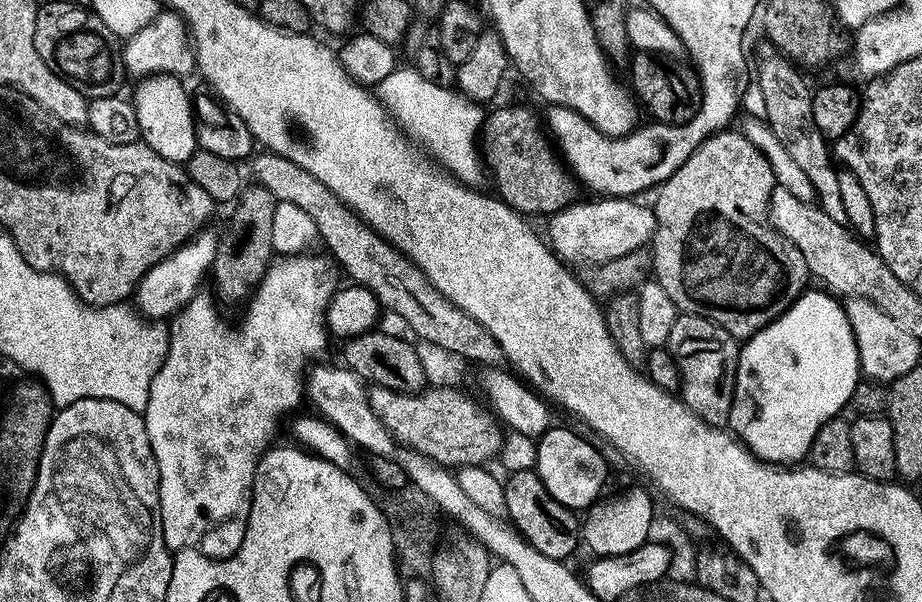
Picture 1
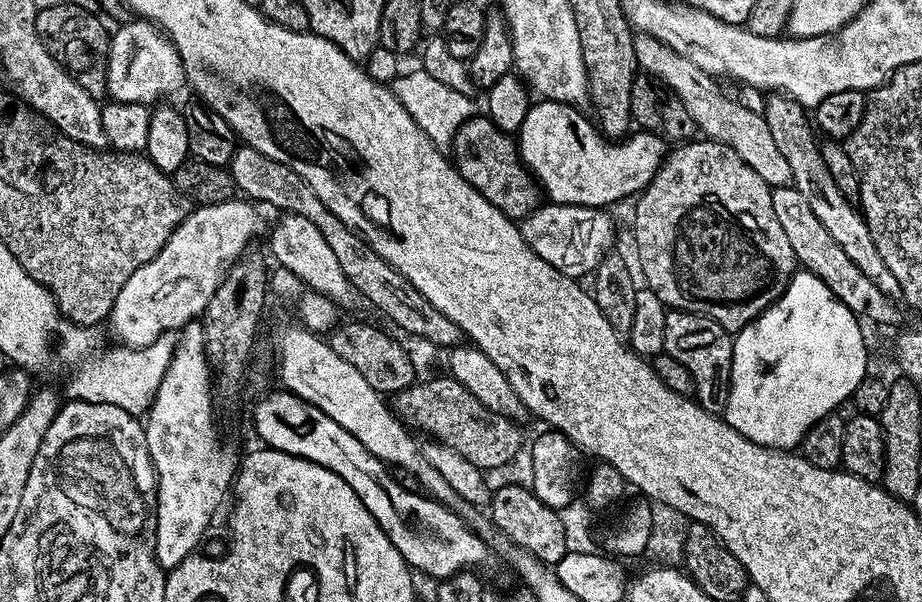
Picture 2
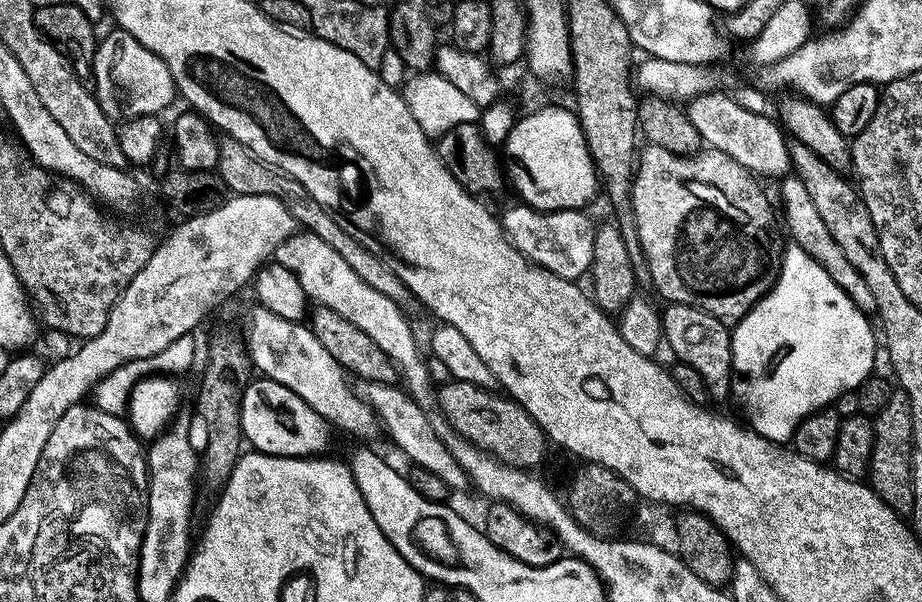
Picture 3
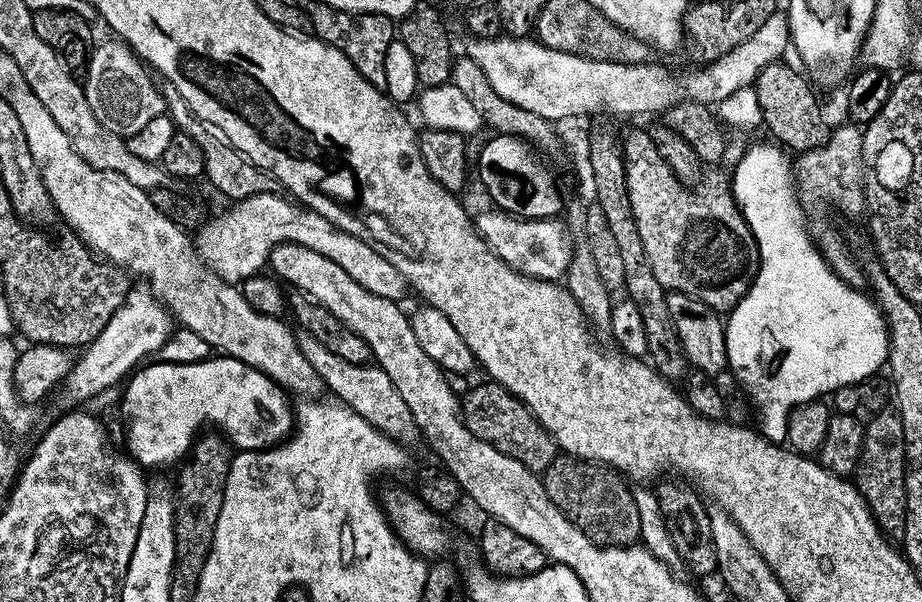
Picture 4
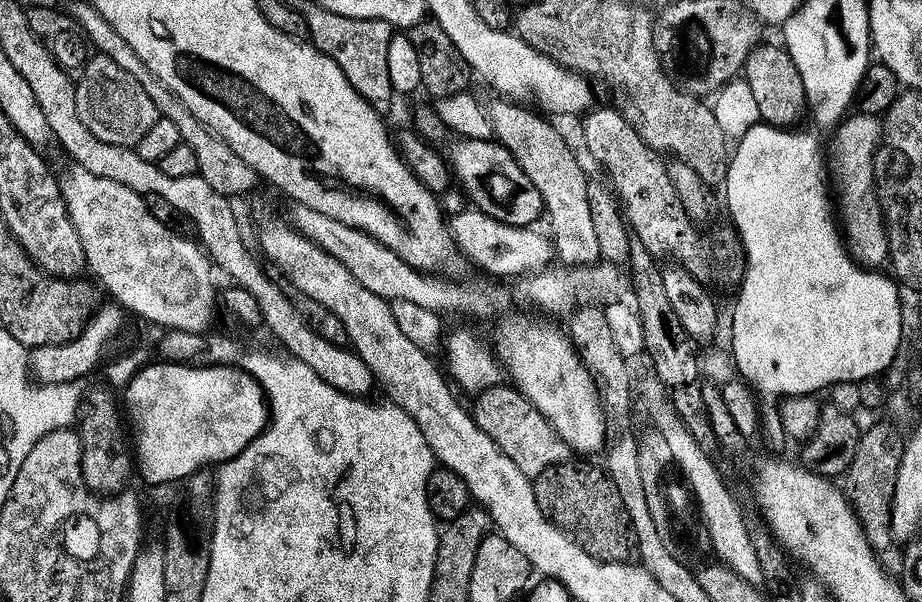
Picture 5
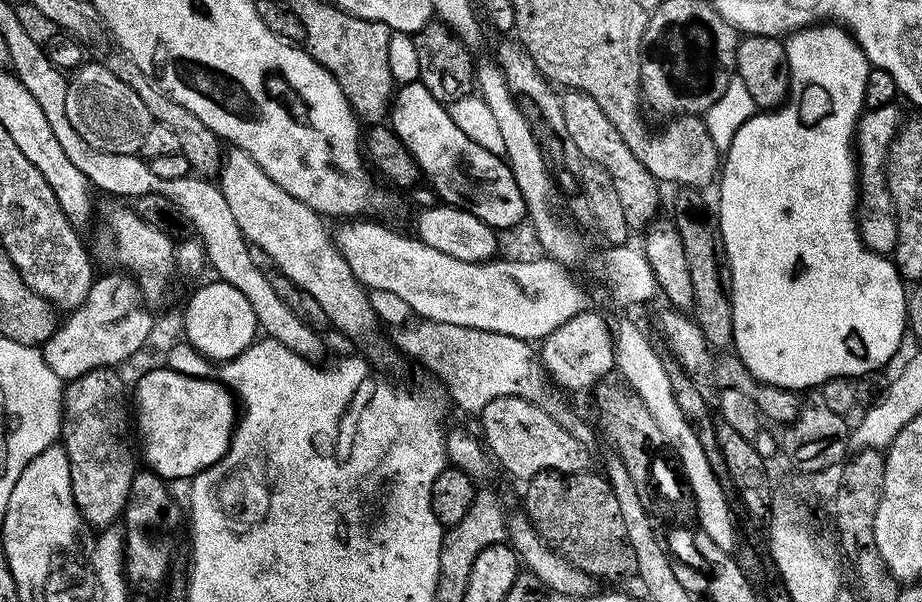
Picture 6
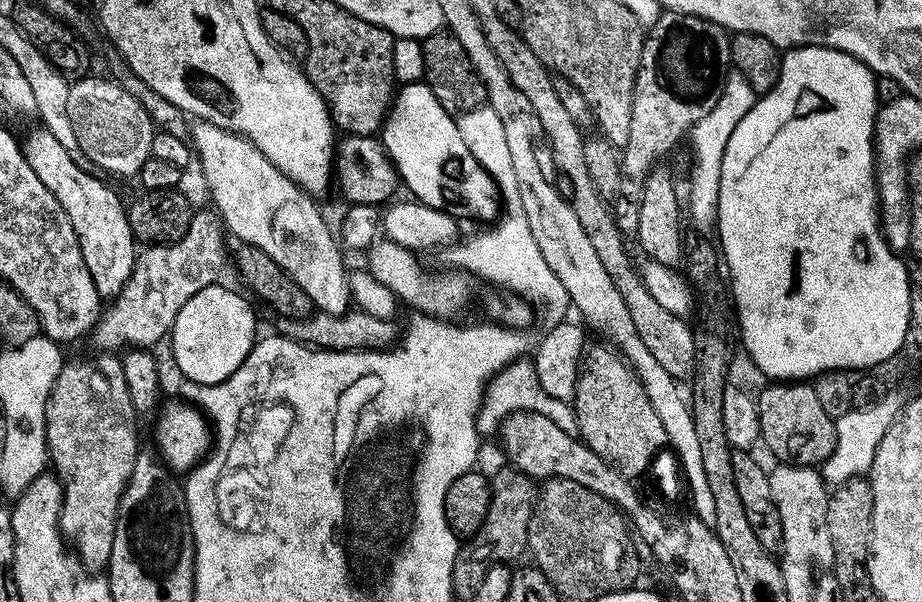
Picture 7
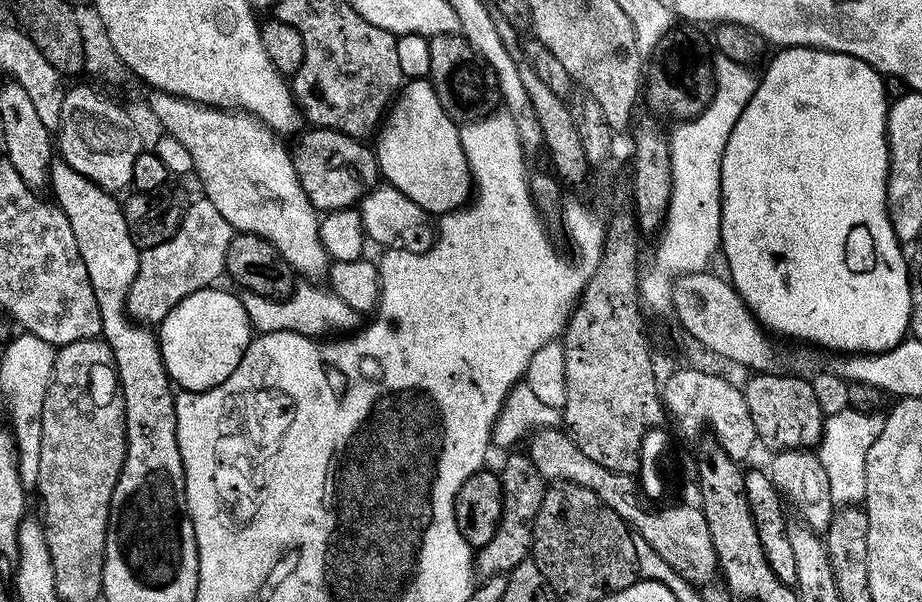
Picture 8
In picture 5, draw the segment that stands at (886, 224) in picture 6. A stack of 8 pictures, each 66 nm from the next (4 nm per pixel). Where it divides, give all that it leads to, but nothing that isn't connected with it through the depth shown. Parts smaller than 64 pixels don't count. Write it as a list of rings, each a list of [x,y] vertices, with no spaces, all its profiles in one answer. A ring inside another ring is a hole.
[[[857,111],[840,121],[833,131],[832,156],[830,152],[830,172],[842,187],[844,200],[844,220],[842,216],[842,236],[845,248],[857,264],[864,266],[872,256],[873,265],[880,266],[888,259],[887,230],[884,227],[884,212],[876,191],[874,177],[874,156],[880,142],[881,121],[875,116],[867,116]]]

